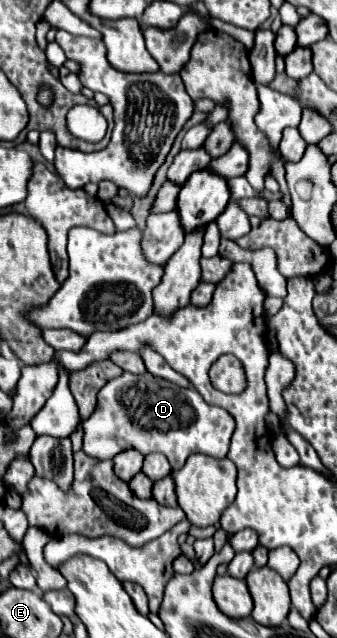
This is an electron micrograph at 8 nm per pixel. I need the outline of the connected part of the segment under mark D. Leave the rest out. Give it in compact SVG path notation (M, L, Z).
M124 372L122 376L112 378L98 392L96 410L82 426L82 450L92 458L112 460L116 454L136 448L144 456L154 452L164 454L174 470L180 470L192 454L224 458L234 432L234 420L226 410L206 404L192 388L180 388L148 372Z

